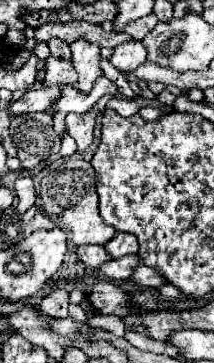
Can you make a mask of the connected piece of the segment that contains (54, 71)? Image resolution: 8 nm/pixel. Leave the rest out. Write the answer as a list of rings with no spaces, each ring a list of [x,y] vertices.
[[[50,55],[44,63],[44,87],[50,87],[50,85],[56,85],[60,91],[64,85],[70,85],[70,87],[76,87],[76,77],[78,73],[74,73],[74,67],[68,59],[62,59],[62,57],[54,57]]]

